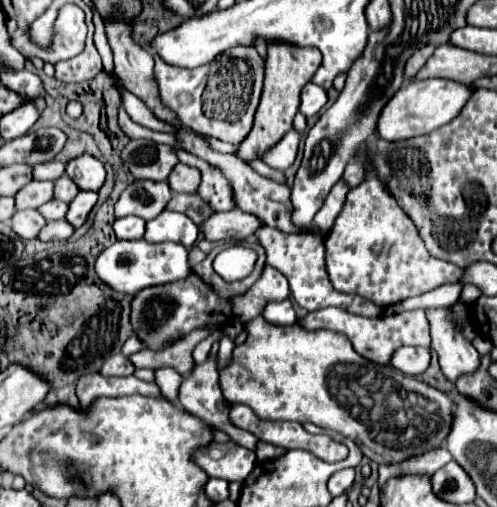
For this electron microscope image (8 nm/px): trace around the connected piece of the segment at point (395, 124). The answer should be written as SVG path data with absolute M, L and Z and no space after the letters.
M428 78L428 80L416 80L410 84L404 84L398 90L398 94L394 94L392 100L386 104L386 110L382 110L382 118L378 120L378 134L388 142L408 140L414 136L428 134L452 122L462 112L472 92L474 92L474 86L466 86L466 84L444 80L444 78Z

